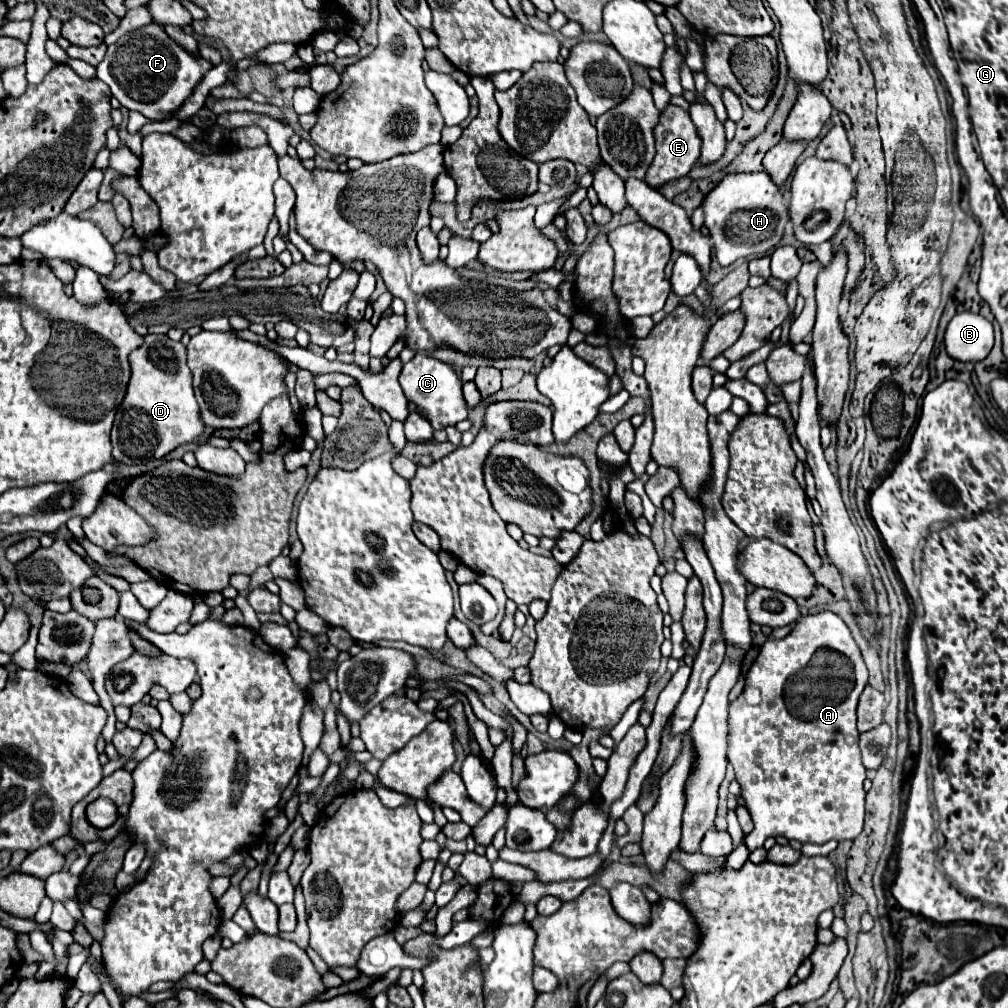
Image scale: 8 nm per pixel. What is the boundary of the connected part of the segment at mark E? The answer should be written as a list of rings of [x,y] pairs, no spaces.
[[[667,104],[667,108],[659,114],[659,122],[653,132],[655,132],[657,154],[651,162],[651,166],[647,168],[645,182],[651,188],[659,188],[667,182],[673,182],[673,180],[689,174],[689,170],[693,168],[693,164],[699,160],[699,154],[701,154],[701,136],[697,132],[693,120],[689,118],[689,112],[685,108],[673,106],[673,104]]]

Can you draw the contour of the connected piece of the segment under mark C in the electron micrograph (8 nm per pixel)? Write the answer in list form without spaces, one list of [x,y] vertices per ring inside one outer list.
[[[415,354],[413,360],[409,360],[401,374],[399,374],[399,384],[403,388],[403,394],[407,400],[415,402],[419,408],[423,408],[427,420],[435,430],[441,430],[445,426],[455,426],[459,420],[467,418],[467,404],[463,400],[461,392],[461,380],[453,372],[453,368],[433,356],[427,354]]]

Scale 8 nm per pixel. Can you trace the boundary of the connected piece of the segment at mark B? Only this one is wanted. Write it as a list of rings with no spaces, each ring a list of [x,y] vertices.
[[[957,312],[945,330],[947,354],[961,362],[979,362],[993,348],[993,326],[977,312]]]

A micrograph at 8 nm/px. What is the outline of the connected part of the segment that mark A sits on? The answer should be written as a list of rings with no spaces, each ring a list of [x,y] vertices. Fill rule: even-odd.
[[[819,612],[819,614],[813,614],[813,616],[807,616],[805,620],[797,620],[797,624],[793,626],[793,630],[785,636],[785,638],[769,638],[757,658],[753,660],[749,672],[747,672],[747,678],[745,678],[745,687],[743,692],[731,706],[729,706],[729,738],[727,738],[727,758],[729,758],[729,764],[735,768],[735,776],[737,776],[737,782],[741,786],[741,798],[745,800],[745,808],[749,810],[751,818],[753,818],[753,824],[755,824],[755,830],[751,834],[745,836],[745,844],[749,850],[755,850],[755,848],[761,848],[763,842],[769,838],[769,836],[785,836],[787,840],[799,840],[801,844],[805,842],[811,842],[811,844],[825,844],[829,840],[855,840],[861,830],[863,830],[863,816],[865,816],[865,790],[863,790],[863,780],[865,780],[865,766],[861,762],[861,750],[859,750],[859,731],[855,726],[855,708],[857,708],[859,694],[863,692],[867,684],[867,668],[865,668],[865,662],[861,658],[861,652],[859,652],[859,646],[855,644],[849,628],[845,626],[845,622],[833,614],[833,612]],[[821,648],[821,664],[813,664],[811,670],[803,670],[813,654]]]

